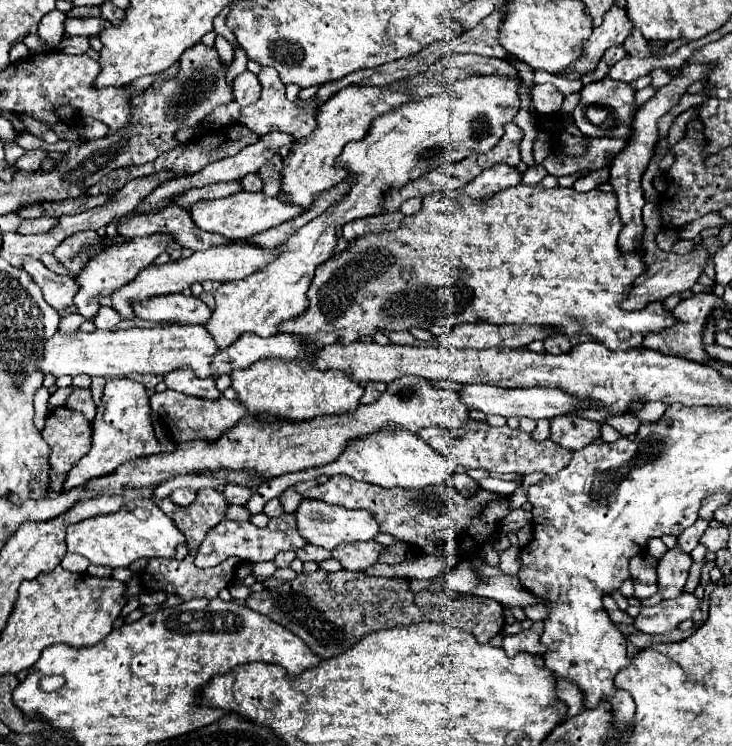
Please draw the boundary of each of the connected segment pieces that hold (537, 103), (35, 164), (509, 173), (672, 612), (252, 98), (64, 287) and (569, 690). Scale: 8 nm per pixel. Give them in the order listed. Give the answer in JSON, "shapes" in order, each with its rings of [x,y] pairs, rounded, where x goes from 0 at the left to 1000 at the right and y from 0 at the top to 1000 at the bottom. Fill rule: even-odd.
{"shapes":[[[[735,113],[727,118],[727,139],[735,153],[757,153],[765,147],[770,126],[760,121],[757,113]]],[[[44,201],[44,204],[36,204],[27,214],[22,214],[19,225],[22,228],[52,228],[60,212],[63,212],[60,201]]],[[[683,220],[661,228],[653,239],[648,239],[639,249],[634,249],[631,257],[642,260],[650,268],[658,268],[697,249],[708,249],[710,244],[713,244],[713,233],[708,231],[708,225]]],[[[932,796],[921,804],[904,804],[896,812],[877,815],[866,831],[869,845],[880,850],[913,850],[926,842],[926,836],[945,826],[956,812],[956,804],[948,796]]],[[[336,94],[317,113],[320,113],[322,137],[328,142],[342,142],[344,137],[350,137],[355,131],[355,110],[352,110],[352,105],[344,97]]],[[[36,346],[33,362],[41,367],[41,373],[55,383],[60,402],[74,416],[87,416],[98,408],[98,399],[104,394],[104,378],[96,370],[79,370],[68,365],[57,351],[46,346]]],[[[762,906],[760,933],[762,933],[762,938],[773,946],[770,965],[779,962],[779,960],[792,957],[792,954],[801,949],[801,946],[798,946],[798,930],[792,930],[792,925],[787,925],[787,920],[781,920],[781,914],[776,914],[776,909],[765,909],[765,906]]]]}

